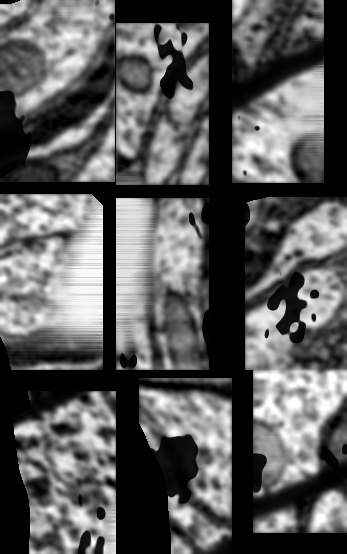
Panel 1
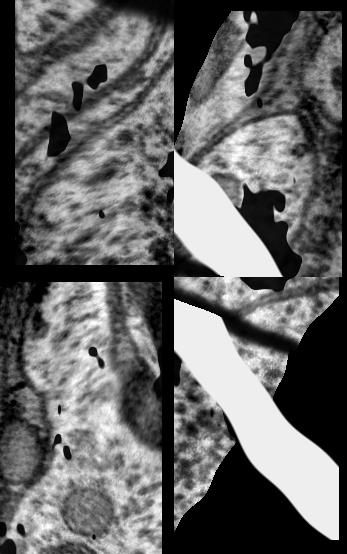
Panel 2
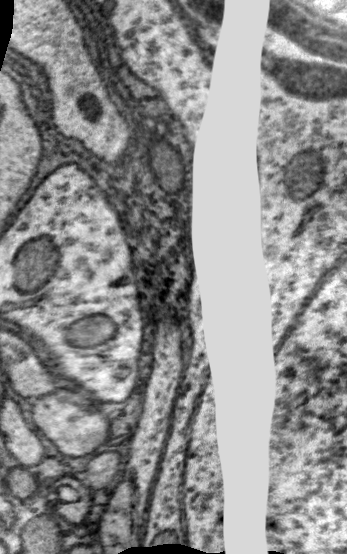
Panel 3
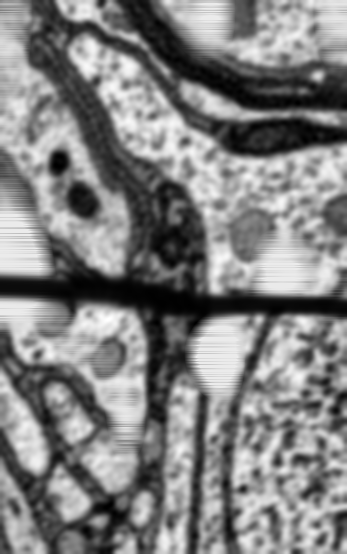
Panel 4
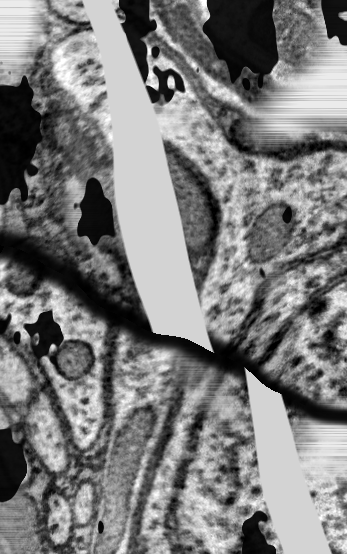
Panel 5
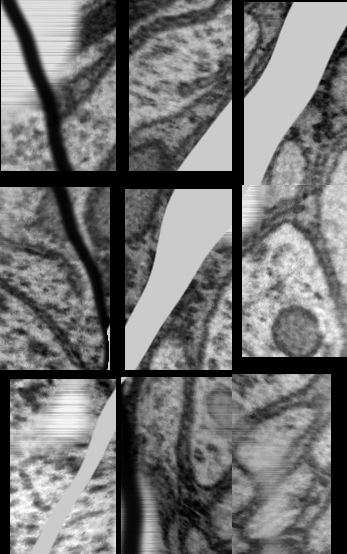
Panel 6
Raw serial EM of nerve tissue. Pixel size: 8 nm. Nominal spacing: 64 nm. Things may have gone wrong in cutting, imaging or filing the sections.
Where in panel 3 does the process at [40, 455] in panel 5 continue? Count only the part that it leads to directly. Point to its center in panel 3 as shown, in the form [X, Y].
[71, 424]

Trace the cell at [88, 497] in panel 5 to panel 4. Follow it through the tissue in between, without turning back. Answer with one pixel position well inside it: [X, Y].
[143, 506]

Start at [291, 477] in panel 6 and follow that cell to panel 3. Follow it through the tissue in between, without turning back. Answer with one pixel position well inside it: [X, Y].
[22, 444]

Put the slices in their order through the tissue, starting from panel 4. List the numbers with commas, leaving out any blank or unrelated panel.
4, 3, 2, 6, 1, 5

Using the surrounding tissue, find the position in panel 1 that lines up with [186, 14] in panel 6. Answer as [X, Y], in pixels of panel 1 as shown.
[266, 286]

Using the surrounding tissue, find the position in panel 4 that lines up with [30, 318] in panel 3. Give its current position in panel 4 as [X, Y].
[63, 353]

